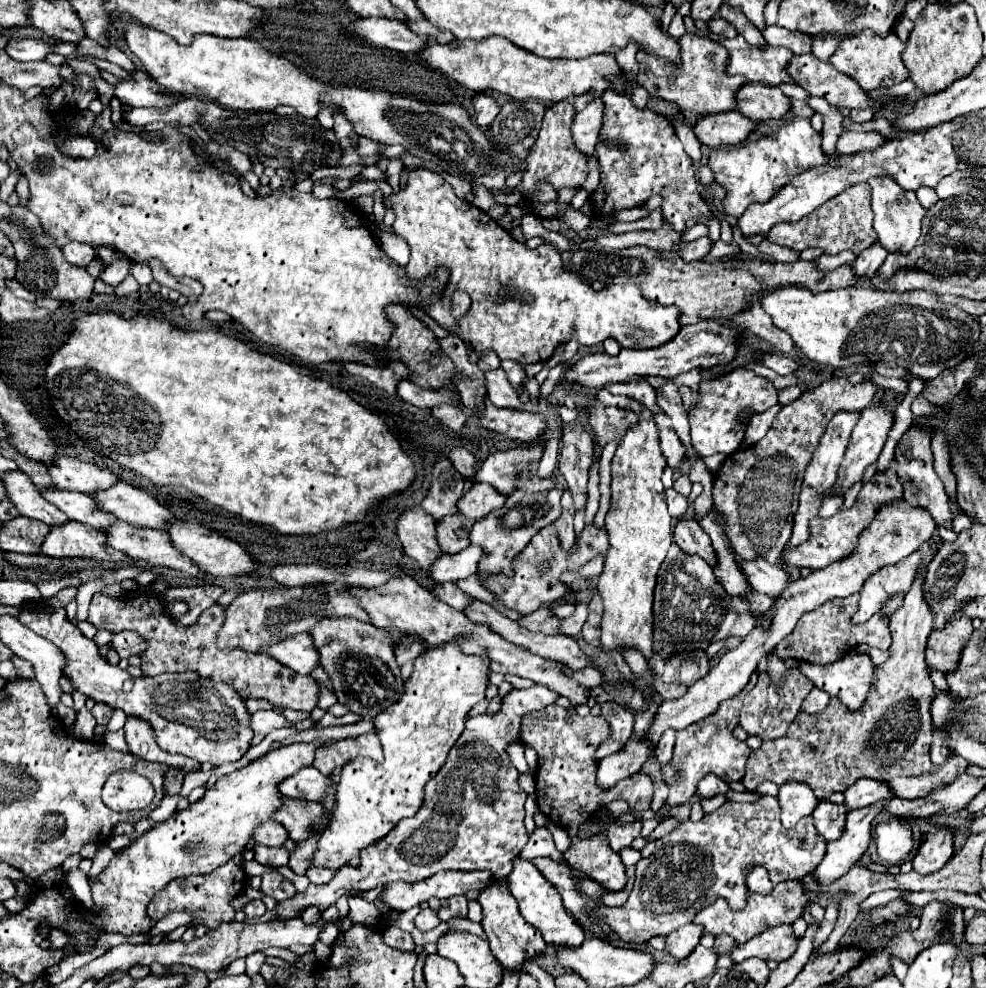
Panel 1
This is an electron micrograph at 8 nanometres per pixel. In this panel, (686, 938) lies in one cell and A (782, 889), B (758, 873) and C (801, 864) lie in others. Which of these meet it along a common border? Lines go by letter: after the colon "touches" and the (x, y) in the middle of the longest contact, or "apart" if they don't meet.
A: touches (699, 925)
B: apart
C: touches (679, 927)

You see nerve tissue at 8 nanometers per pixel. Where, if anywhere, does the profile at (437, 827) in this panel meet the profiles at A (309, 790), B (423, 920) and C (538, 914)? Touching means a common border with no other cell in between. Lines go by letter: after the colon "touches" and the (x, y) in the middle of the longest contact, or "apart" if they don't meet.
A: apart
B: apart
C: touches (511, 864)

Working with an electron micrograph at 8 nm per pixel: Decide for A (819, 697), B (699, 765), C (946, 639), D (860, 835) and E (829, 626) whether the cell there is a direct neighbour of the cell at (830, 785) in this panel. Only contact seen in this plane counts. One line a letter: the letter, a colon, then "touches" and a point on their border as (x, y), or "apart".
A: touches (817, 712)
B: touches (745, 766)
C: touches (925, 648)
D: apart
E: touches (890, 634)

